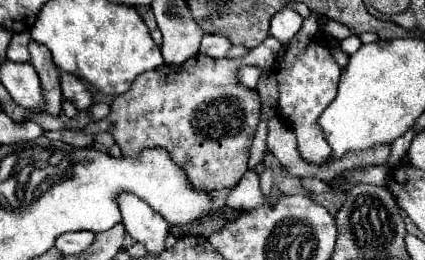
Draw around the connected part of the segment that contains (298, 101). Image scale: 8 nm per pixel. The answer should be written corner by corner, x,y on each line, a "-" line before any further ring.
311,39
305,51
289,65
279,67
275,71
277,83
279,83
279,101
277,109
283,121
293,129
297,135
297,151
303,157
303,161
313,165
323,165
329,159
329,143
325,141
325,135
321,133
321,127
317,125
321,113
329,107
329,103
337,95
337,85
341,77
341,67
335,63
331,55
331,47
325,41

